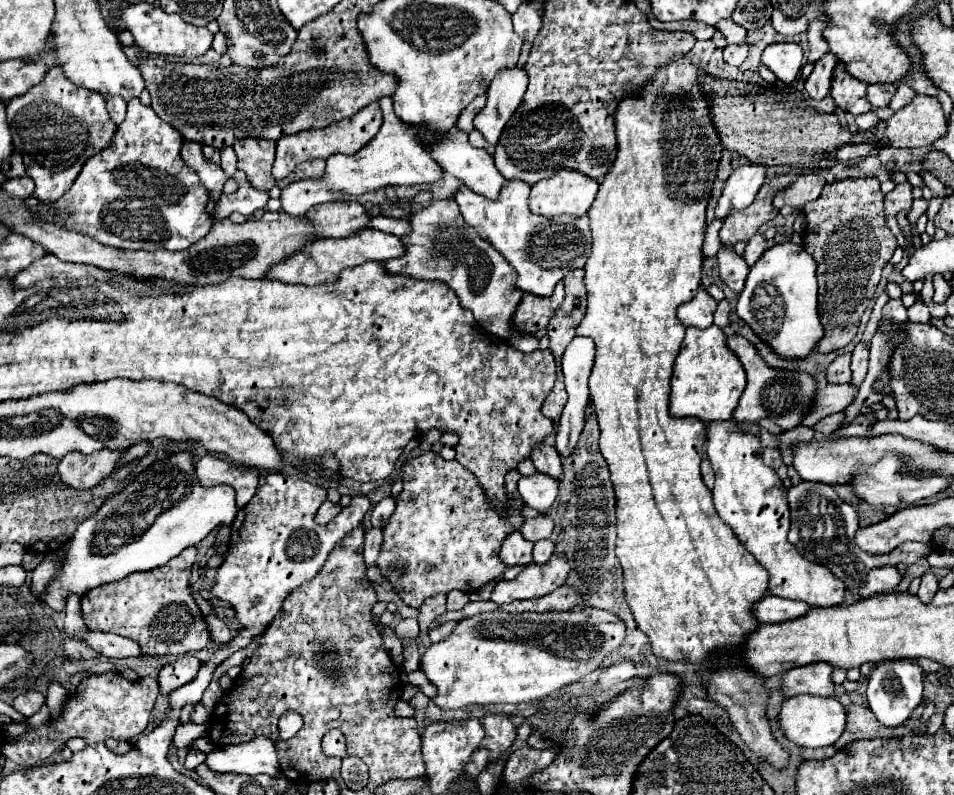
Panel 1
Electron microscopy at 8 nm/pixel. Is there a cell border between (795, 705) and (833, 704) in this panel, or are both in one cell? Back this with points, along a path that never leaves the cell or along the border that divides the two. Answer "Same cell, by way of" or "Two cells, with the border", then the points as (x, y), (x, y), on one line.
Same cell, by way of (813, 710)

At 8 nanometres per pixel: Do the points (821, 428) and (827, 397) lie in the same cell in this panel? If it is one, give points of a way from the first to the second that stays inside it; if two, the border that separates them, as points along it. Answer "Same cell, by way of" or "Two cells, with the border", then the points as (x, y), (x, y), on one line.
Two cells, with the border (814, 427), (822, 418), (825, 418), (826, 416), (831, 416), (832, 414), (838, 413), (839, 411), (845, 411)

